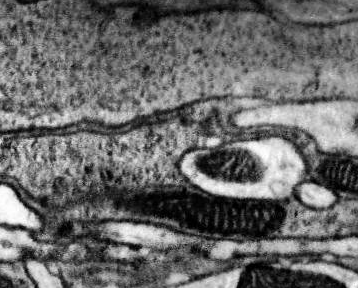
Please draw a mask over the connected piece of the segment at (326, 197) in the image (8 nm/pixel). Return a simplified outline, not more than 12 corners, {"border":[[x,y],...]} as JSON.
{"border":[[281,135],[191,149],[179,171],[217,199],[329,209],[305,181],[301,149]]}

